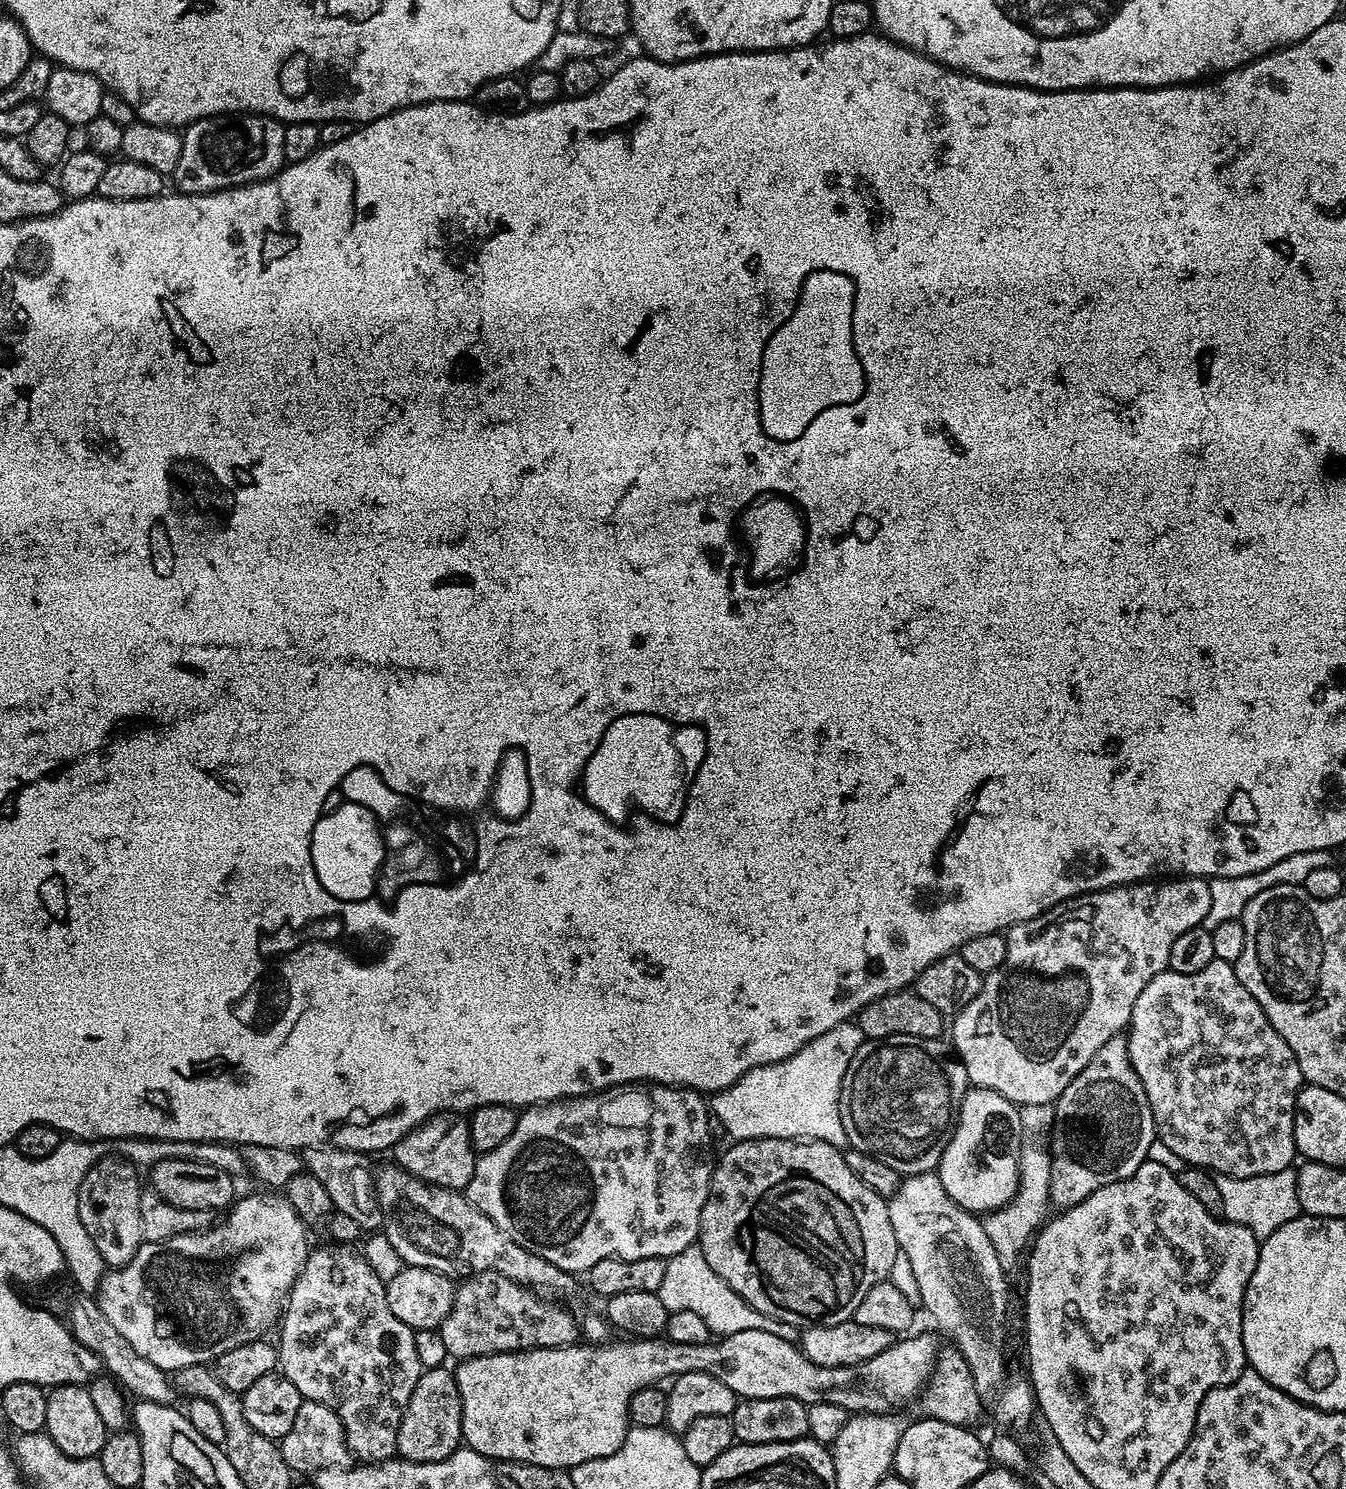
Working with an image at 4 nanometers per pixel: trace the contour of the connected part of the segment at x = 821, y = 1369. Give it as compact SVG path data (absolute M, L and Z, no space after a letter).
M740 1330L738 1334L721 1336L709 1343L699 1344L698 1346L676 1344L667 1338L653 1338L651 1340L624 1338L621 1339L621 1344L612 1344L613 1342L577 1342L575 1344L568 1344L564 1348L531 1348L525 1352L503 1352L502 1354L475 1356L469 1360L459 1361L454 1368L456 1381L458 1382L458 1394L462 1398L462 1410L464 1411L464 1417L462 1418L462 1440L467 1447L473 1448L478 1454L482 1454L485 1458L493 1462L533 1464L534 1466L563 1468L565 1470L574 1469L582 1462L606 1458L619 1450L630 1427L628 1403L634 1393L643 1388L650 1388L664 1382L660 1380L666 1379L665 1381L667 1381L669 1378L675 1378L687 1372L705 1372L714 1378L718 1378L718 1382L726 1382L726 1386L730 1386L730 1390L740 1400L786 1398L789 1396L790 1398L798 1398L798 1402L806 1405L817 1404L818 1402L830 1402L830 1406L842 1406L842 1410L846 1410L849 1414L892 1414L900 1410L903 1404L910 1403L912 1399L913 1403L921 1395L922 1389L932 1375L932 1369L938 1355L936 1340L928 1332L918 1333L913 1340L904 1339L908 1338L897 1339L886 1350L882 1350L882 1354L874 1354L874 1358L870 1358L866 1362L855 1364L854 1366L818 1366L818 1362L810 1362L810 1358L806 1358L803 1348L797 1346L792 1340L778 1338L778 1334L770 1334L764 1330Z

